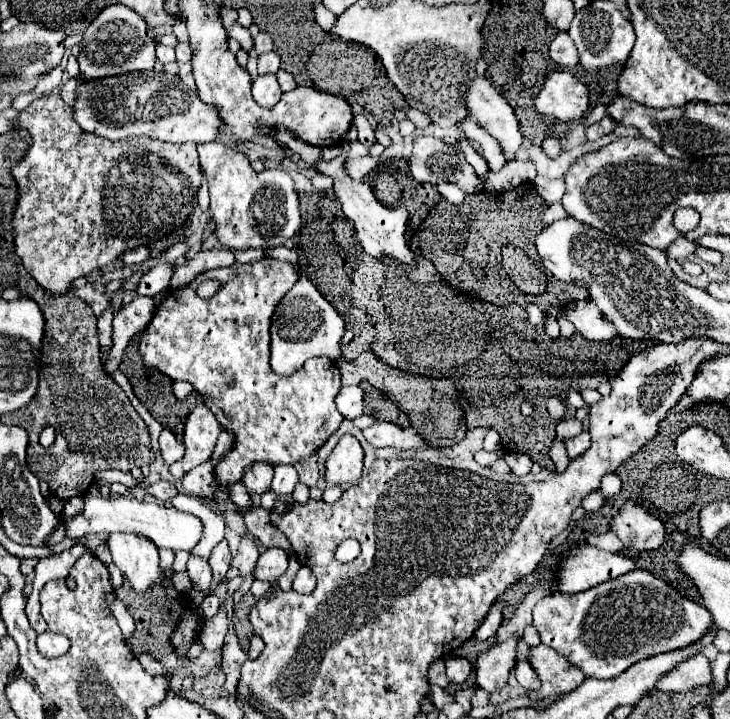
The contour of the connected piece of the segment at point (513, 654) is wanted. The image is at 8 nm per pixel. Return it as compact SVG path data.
M509 638L505 642L493 644L489 650L481 652L475 666L477 666L477 680L479 688L485 688L487 692L497 692L507 684L509 672L515 666L517 660L517 638Z

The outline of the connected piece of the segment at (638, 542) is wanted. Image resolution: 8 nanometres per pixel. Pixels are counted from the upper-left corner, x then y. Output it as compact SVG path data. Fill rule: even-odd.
M625 502L621 510L611 518L611 530L625 544L625 552L651 552L663 546L665 528L663 524L643 510L637 502Z

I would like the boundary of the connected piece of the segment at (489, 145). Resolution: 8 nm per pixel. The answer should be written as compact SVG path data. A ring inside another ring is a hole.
M465 118L465 122L461 122L461 130L465 132L465 136L471 136L471 140L479 144L483 158L487 160L487 164L493 172L498 172L507 162L499 140L493 138L489 132L485 132L481 126L477 126L477 122L473 118Z

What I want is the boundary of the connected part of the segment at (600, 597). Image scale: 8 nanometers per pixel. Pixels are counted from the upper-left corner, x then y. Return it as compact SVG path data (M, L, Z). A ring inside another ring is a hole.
M633 570L619 576L617 580L609 580L585 592L577 592L571 596L555 592L543 598L533 608L533 624L541 634L541 642L545 646L555 648L569 662L577 664L577 668L581 668L585 676L615 678L635 662L695 644L713 628L713 618L709 610L705 610L701 604L693 600L683 598L681 594L677 594L675 588L665 584L661 578L653 576L647 570Z

